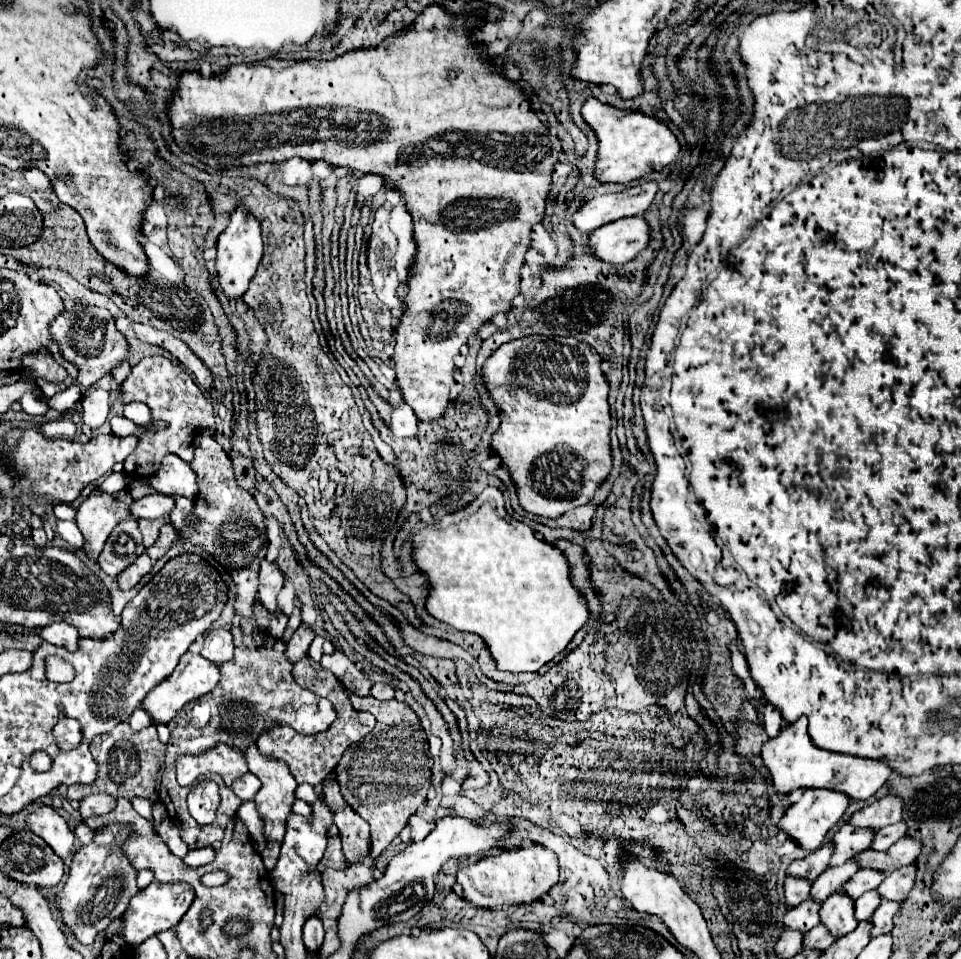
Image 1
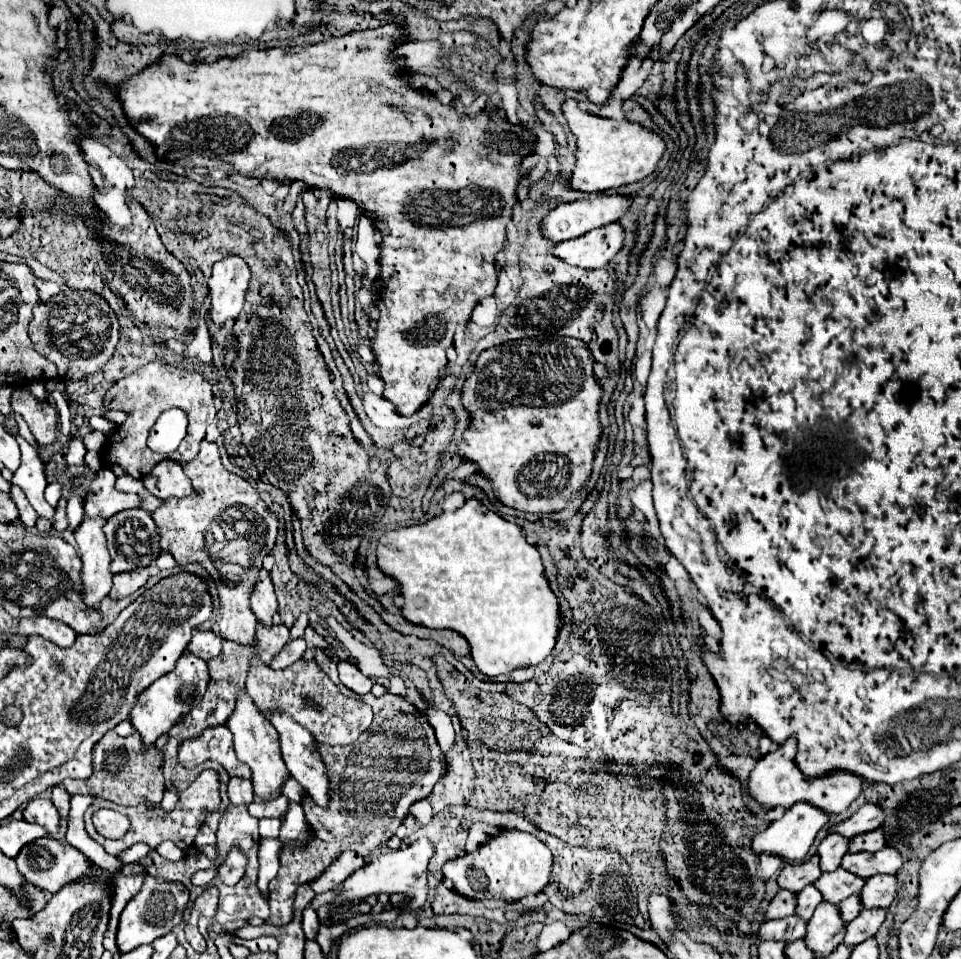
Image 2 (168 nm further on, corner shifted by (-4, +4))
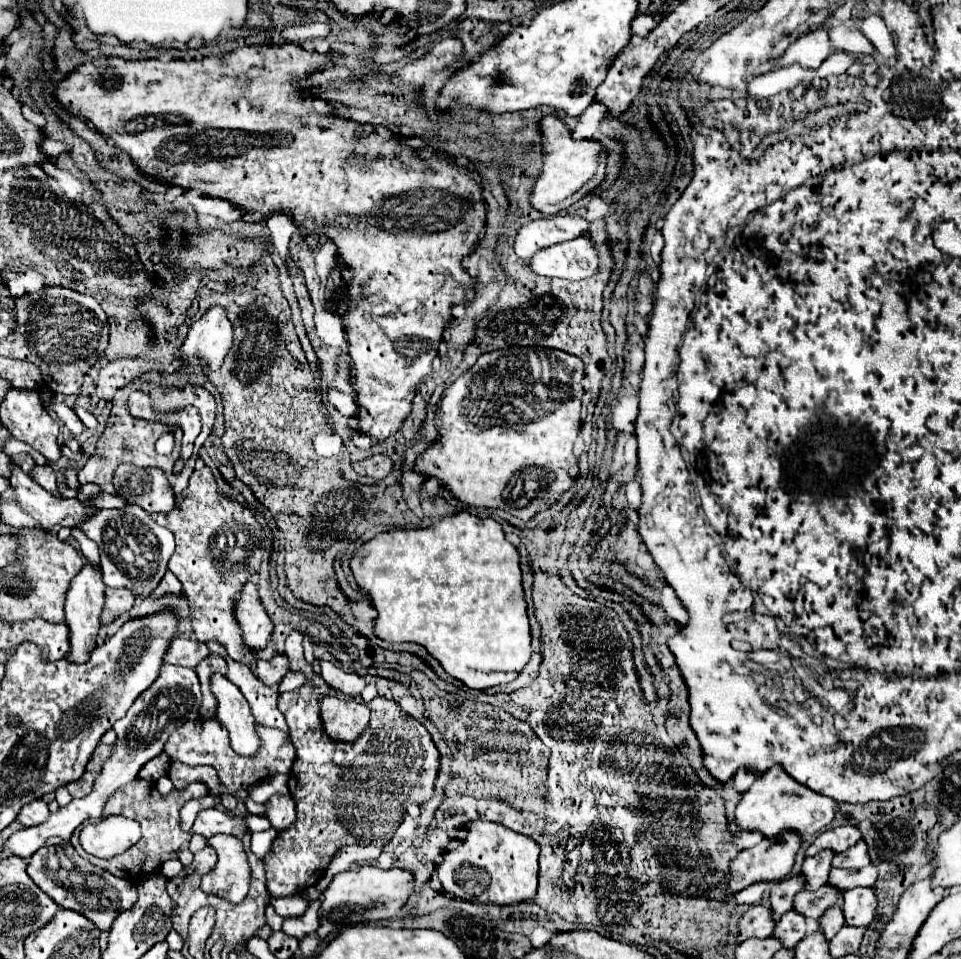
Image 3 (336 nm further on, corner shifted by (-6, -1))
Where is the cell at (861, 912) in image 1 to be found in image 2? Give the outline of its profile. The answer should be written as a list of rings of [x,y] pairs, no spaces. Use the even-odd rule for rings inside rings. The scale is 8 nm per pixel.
[[[850,896],[844,902],[840,902],[840,912],[842,912],[844,922],[852,922],[860,914],[860,910],[862,910],[862,904],[858,896]]]

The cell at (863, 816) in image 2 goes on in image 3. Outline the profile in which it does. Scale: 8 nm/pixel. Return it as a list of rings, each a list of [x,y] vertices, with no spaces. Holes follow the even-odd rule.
[[[852,825],[846,827],[836,827],[836,829],[828,829],[824,833],[820,833],[814,843],[806,849],[806,857],[812,857],[824,849],[830,849],[834,853],[842,853],[846,849],[850,849],[852,845],[856,845],[860,841],[860,831]]]

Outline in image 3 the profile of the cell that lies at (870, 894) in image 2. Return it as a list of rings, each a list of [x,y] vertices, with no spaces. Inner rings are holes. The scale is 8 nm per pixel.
[[[858,887],[850,889],[842,895],[842,913],[846,919],[846,925],[870,925],[876,915],[876,895],[870,887]]]

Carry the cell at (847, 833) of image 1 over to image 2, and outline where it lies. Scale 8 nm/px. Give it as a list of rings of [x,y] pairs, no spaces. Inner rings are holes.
[[[836,832],[828,834],[820,842],[818,854],[820,854],[820,868],[822,868],[822,872],[832,872],[832,870],[840,868],[840,860],[848,852],[848,844],[850,844],[850,840],[846,836],[836,834]]]

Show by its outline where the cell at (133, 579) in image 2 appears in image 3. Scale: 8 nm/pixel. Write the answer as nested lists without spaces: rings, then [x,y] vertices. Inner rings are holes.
[[[106,587],[104,591],[106,603],[102,609],[102,615],[108,615],[108,619],[116,619],[122,613],[126,613],[134,605],[134,593],[128,593],[128,589],[110,589]]]

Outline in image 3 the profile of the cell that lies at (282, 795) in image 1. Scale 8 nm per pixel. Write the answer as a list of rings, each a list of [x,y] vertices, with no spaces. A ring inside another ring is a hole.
[[[210,675],[210,691],[216,697],[216,719],[228,729],[230,745],[238,755],[254,755],[260,747],[260,739],[254,729],[254,715],[248,701],[242,697],[224,675]]]

